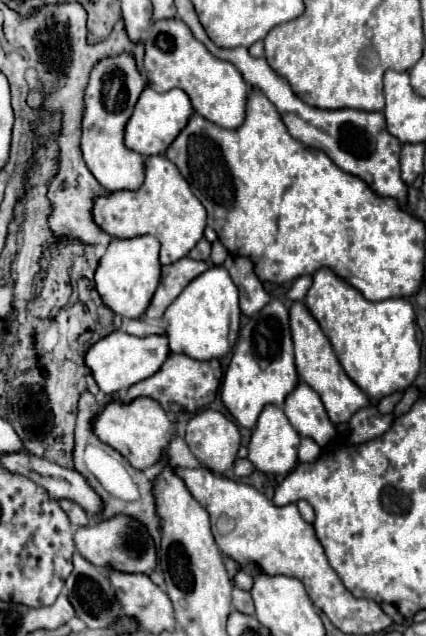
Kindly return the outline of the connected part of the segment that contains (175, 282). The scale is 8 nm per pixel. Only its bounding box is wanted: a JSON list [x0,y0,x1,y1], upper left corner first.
[146,258,210,318]

